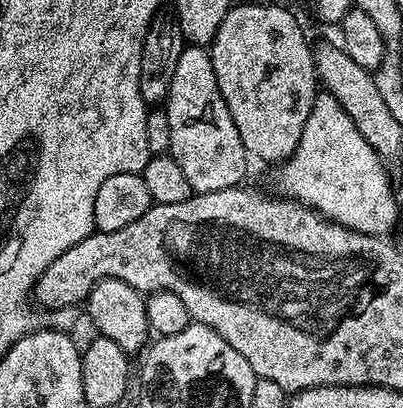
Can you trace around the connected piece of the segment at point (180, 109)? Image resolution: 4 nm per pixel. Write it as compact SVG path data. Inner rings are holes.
M188 45L181 50L178 66L174 68L174 81L170 81L170 93L166 100L166 110L170 121L170 154L182 165L186 181L190 181L193 192L214 193L218 189L230 189L245 182L250 156L238 137L238 125L230 117L230 109L218 89L218 77L214 77L212 56L203 46Z

